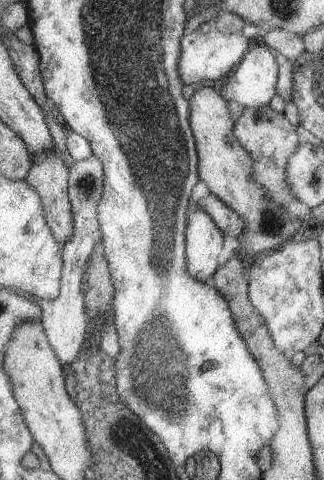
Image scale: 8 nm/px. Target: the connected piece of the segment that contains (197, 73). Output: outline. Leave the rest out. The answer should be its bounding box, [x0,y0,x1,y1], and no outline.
[179,27,252,85]

